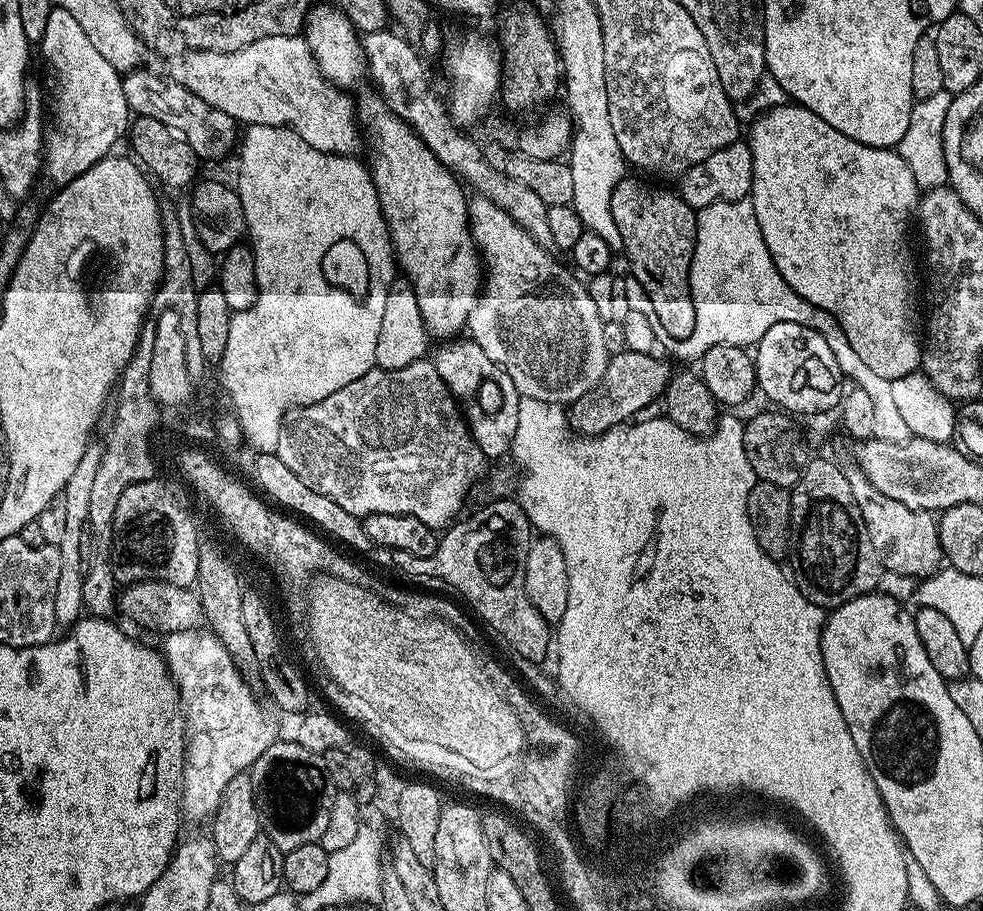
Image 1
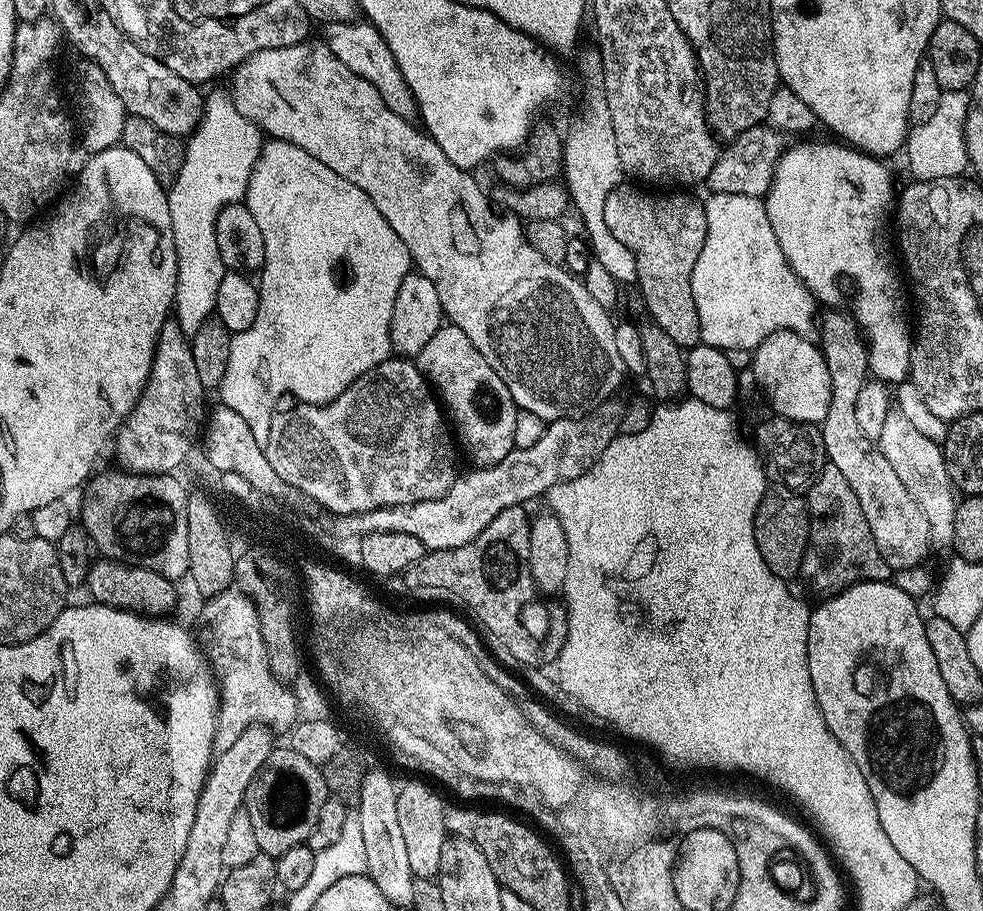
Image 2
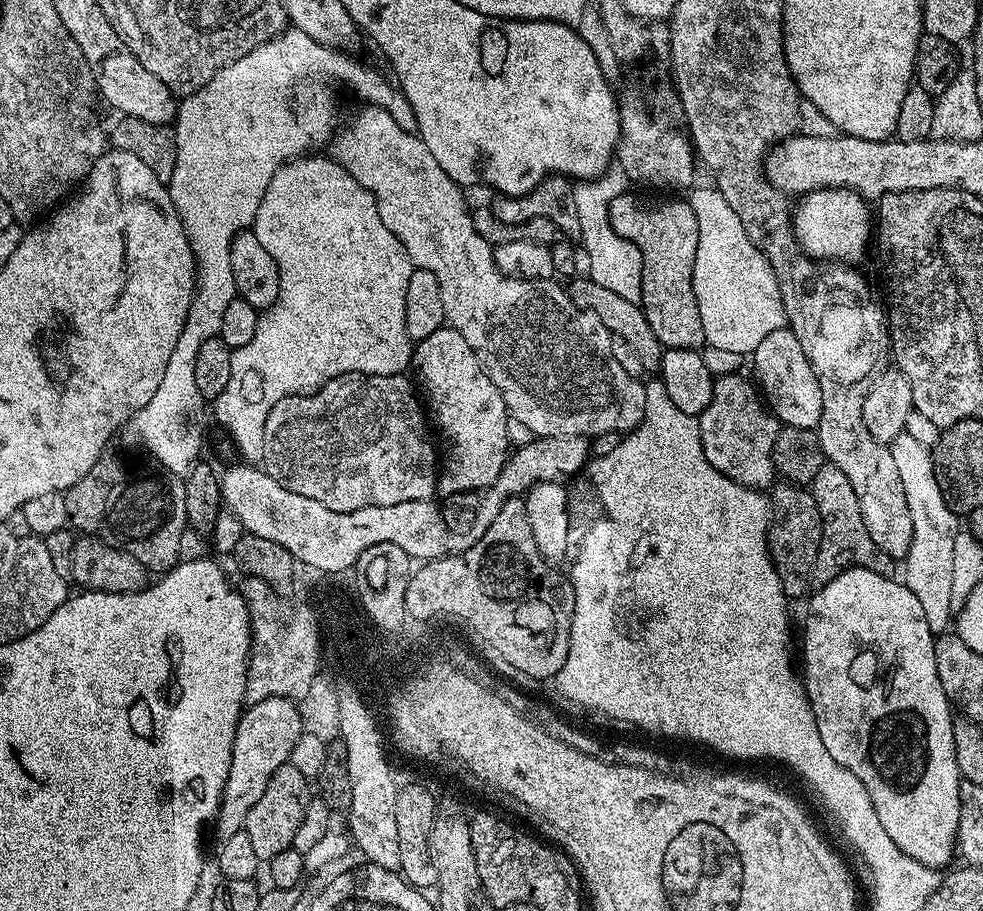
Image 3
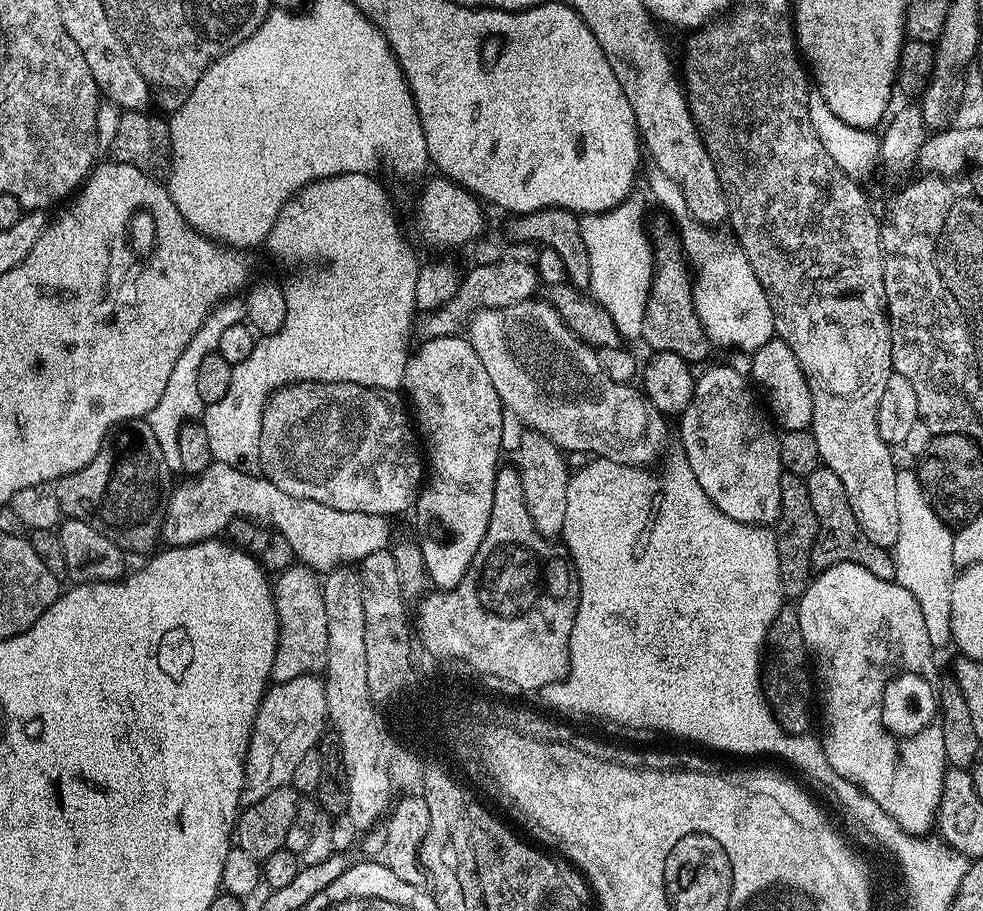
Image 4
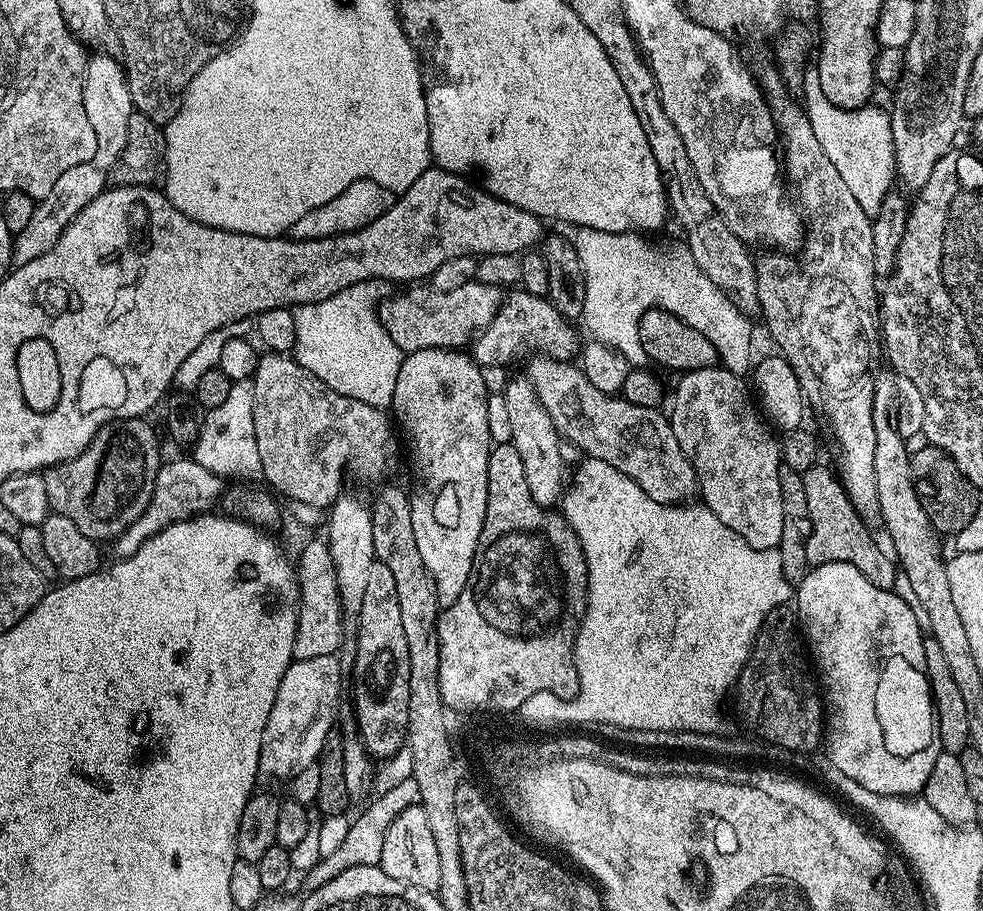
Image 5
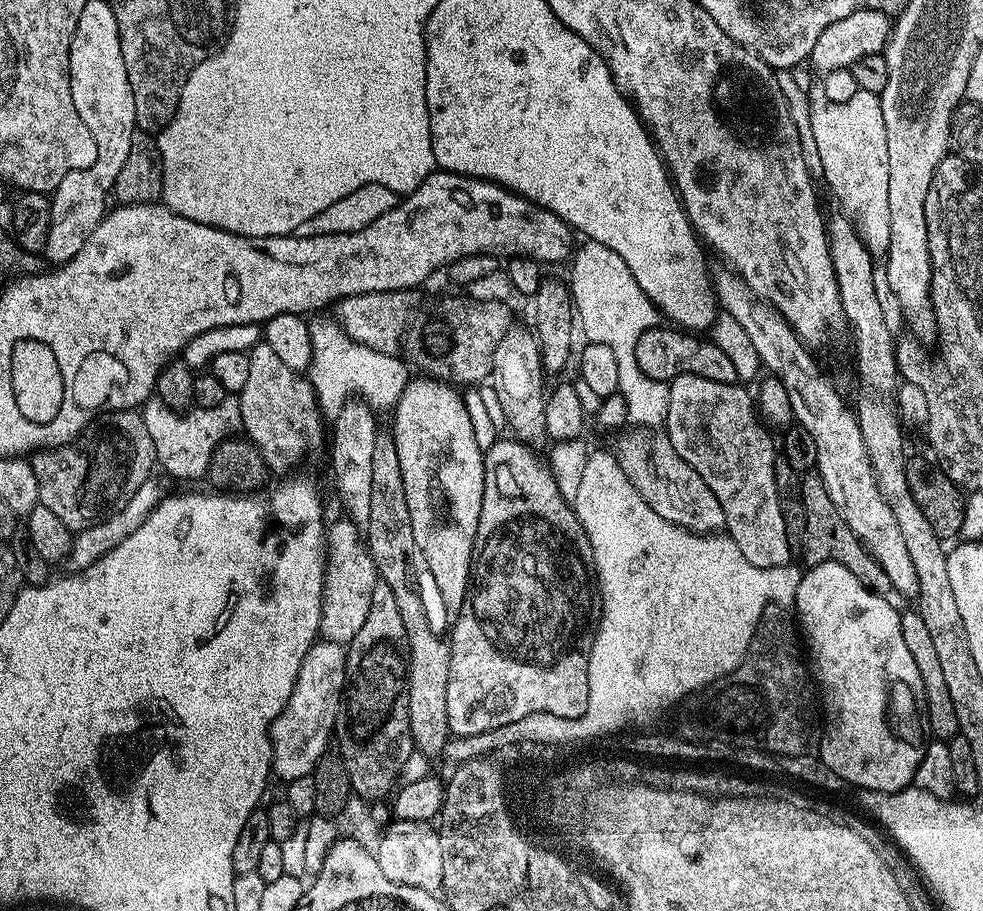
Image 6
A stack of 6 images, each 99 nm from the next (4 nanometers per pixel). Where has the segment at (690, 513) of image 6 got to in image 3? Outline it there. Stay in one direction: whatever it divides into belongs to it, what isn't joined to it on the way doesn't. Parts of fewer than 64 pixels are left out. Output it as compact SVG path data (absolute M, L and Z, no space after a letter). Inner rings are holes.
M364 106L364 109L349 122L348 128L343 128L341 127L335 133L334 139L331 141L331 159L341 164L362 187L370 190L386 230L390 230L390 234L394 234L394 238L398 238L398 242L402 242L406 254L410 254L412 267L430 270L430 274L434 274L434 278L438 278L438 290L442 290L442 310L444 311L445 321L451 327L457 328L462 334L462 338L466 338L466 342L470 342L474 354L487 370L488 377L494 382L494 386L498 386L498 390L508 407L511 419L515 423L517 420L522 427L529 428L532 431L531 435L536 438L541 436L583 436L593 438L592 436L608 436L611 432L628 434L631 433L633 428L639 428L642 421L646 419L648 388L645 385L640 385L641 381L637 377L626 374L626 370L622 370L622 365L619 364L618 358L614 358L614 350L612 349L614 337L606 326L602 326L602 318L598 318L598 314L594 314L591 308L577 306L569 298L567 287L563 283L561 285L556 284L555 279L526 280L523 276L505 276L496 267L493 245L489 244L486 238L480 236L476 229L477 221L468 213L468 204L464 201L465 189L456 184L454 178L450 178L450 174L446 174L446 170L442 170L442 166L438 166L438 162L435 160L434 154L430 154L430 149L427 148L426 142L422 142L415 131L404 128L399 124L386 109Z

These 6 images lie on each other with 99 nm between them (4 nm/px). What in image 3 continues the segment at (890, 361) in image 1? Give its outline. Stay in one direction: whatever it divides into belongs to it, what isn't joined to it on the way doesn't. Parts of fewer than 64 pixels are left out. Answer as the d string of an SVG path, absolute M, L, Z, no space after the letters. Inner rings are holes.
M814 188L799 197L800 205L795 205L792 213L792 229L796 231L796 241L807 256L821 262L839 262L844 266L859 265L859 260L868 252L868 239L874 236L874 212L869 201L851 188Z

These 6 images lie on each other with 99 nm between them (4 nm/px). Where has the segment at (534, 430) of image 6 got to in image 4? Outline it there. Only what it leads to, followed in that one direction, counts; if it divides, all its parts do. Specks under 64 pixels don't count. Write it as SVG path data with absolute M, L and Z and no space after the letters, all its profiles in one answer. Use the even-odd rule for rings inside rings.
M531 430L521 433L520 449L516 452L514 464L522 478L522 498L526 498L530 522L534 522L538 534L549 538L559 537L566 522L566 486L570 475L565 453L542 434Z

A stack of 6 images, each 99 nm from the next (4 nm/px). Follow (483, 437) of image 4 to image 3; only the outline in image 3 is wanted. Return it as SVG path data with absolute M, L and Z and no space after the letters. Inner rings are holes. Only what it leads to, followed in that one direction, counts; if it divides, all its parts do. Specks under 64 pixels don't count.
M454 327L434 330L430 338L415 345L411 367L414 372L416 368L415 379L426 397L435 427L437 424L441 434L448 439L448 457L445 460L443 457L442 471L438 476L439 491L456 496L459 492L476 494L489 488L498 474L502 474L502 466L510 455L510 413L498 386L494 386L488 377L470 342L466 342L466 338L462 338L460 331Z

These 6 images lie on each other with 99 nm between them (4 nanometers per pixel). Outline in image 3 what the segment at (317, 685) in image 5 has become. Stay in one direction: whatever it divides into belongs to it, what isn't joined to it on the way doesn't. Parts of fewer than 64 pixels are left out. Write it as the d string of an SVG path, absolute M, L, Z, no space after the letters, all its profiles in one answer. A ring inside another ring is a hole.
M271 696L257 704L248 704L240 714L240 721L234 734L234 750L230 758L230 774L222 790L220 809L216 811L214 829L217 837L223 838L243 832L246 814L250 814L254 802L262 798L274 770L289 763L294 744L304 732L303 720L297 701L284 696Z

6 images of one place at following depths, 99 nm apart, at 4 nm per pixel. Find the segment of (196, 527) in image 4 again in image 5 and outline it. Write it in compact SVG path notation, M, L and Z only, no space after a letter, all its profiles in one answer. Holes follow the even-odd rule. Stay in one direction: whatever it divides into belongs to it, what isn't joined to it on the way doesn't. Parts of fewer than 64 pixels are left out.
M194 458L172 460L161 463L156 475L156 490L150 502L136 521L124 533L116 537L114 547L116 556L123 558L133 556L137 550L154 534L179 520L188 520L192 516L203 516L211 513L220 503L220 497L226 487L225 481L210 470L197 463Z

